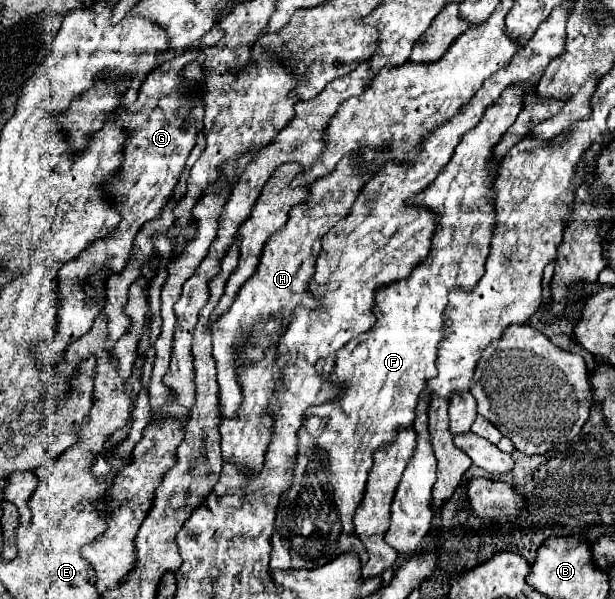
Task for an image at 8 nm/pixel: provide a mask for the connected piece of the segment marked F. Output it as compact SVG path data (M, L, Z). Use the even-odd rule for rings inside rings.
M534 78L534 82L526 82L526 86L522 84L514 84L514 86L508 86L502 94L500 94L500 102L498 104L492 104L490 108L486 108L486 114L482 116L482 120L478 122L478 126L474 126L470 132L466 132L460 140L460 144L456 146L450 162L444 166L444 170L438 174L438 178L420 194L412 196L408 200L408 204L416 204L416 206L424 206L432 212L436 212L440 216L438 220L438 226L434 228L434 238L432 238L432 246L430 246L430 254L410 272L408 278L404 280L398 280L398 282L392 282L390 286L382 286L378 292L376 292L376 298L374 298L374 316L376 316L376 324L366 332L366 334L360 334L356 336L354 340L350 340L340 352L338 352L338 358L336 358L336 368L334 372L330 374L328 380L332 380L338 388L340 388L340 396L328 404L322 404L322 406L312 406L306 416L318 416L322 422L320 422L320 428L318 428L318 434L308 434L306 430L300 430L300 444L298 444L298 462L296 462L296 472L294 472L294 482L292 482L292 488L282 496L280 500L280 506L278 506L278 518L276 518L276 534L272 538L272 560L270 560L270 568L308 568L308 556L306 558L300 558L300 550L308 550L308 548L314 548L314 546L332 546L332 548L346 548L346 550L352 550L354 548L354 542L352 542L352 528L350 528L350 518L354 516L354 510L358 508L358 504L362 502L362 496L364 496L364 488L366 488L366 480L368 480L368 472L372 468L372 454L376 452L376 448L380 448L382 444L390 444L394 442L396 438L396 432L398 432L398 426L410 426L414 422L414 410L416 410L416 404L418 404L418 396L420 392L426 388L426 382L430 378L434 378L436 374L436 354L438 354L438 346L444 338L444 308L446 308L446 302L448 302L448 292L454 290L454 288L462 288L462 290L472 290L478 280L482 278L484 274L484 264L486 264L486 258L488 258L488 250L490 250L490 238L492 238L492 230L494 230L494 192L492 192L492 184L494 184L494 178L496 178L496 164L492 162L492 156L494 156L494 148L496 144L502 140L502 134L506 134L506 130L514 124L516 116L520 114L522 110L522 102L524 102L524 96L526 92L524 90L534 90L536 88L536 82L538 78Z

